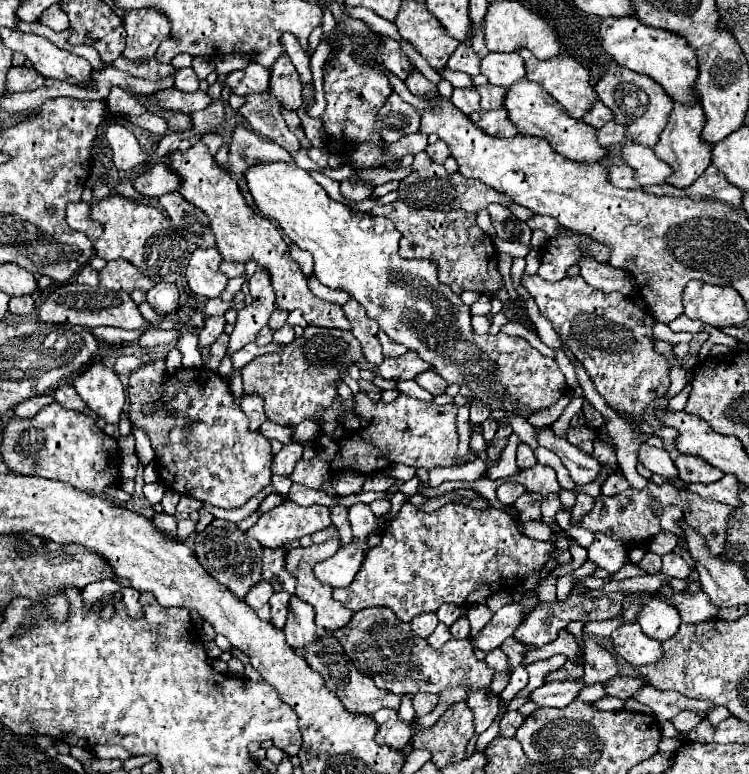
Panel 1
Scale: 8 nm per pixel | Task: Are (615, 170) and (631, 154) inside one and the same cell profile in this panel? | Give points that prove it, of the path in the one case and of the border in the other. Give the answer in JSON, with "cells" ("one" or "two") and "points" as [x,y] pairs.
{"cells":"two","points":[[621,162],[633,170],[634,180],[641,187]]}

